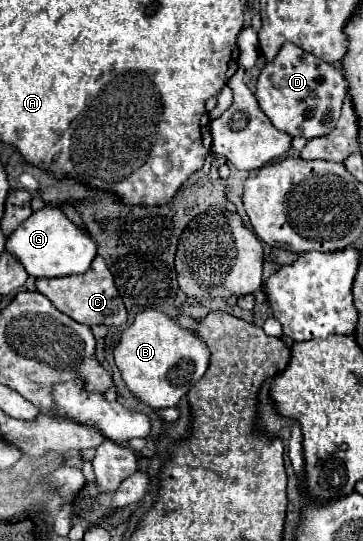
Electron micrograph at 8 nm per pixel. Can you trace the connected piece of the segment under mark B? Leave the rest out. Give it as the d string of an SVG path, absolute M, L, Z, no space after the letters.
M144 310L122 332L114 348L114 362L126 388L150 408L172 408L204 376L208 368L208 348L190 330L180 328L166 314Z

